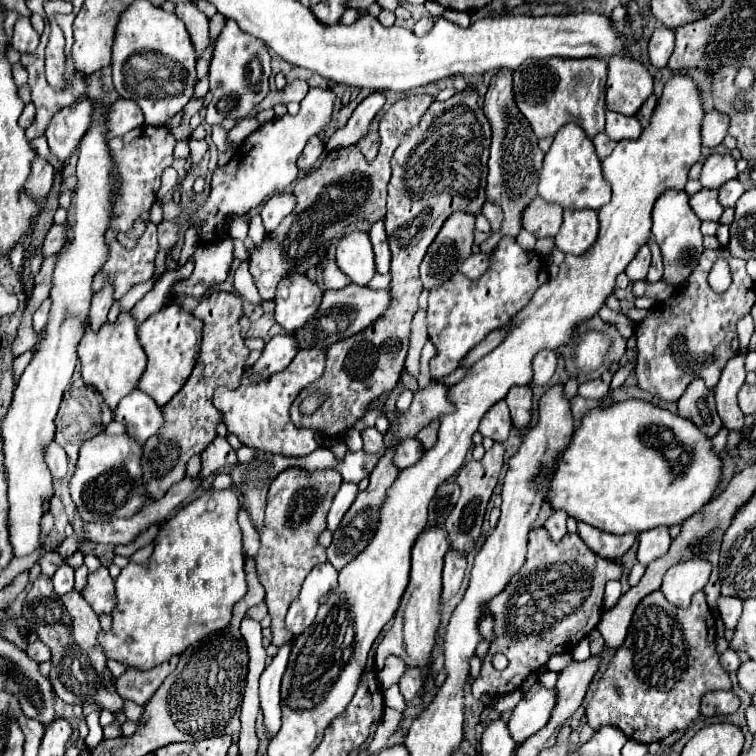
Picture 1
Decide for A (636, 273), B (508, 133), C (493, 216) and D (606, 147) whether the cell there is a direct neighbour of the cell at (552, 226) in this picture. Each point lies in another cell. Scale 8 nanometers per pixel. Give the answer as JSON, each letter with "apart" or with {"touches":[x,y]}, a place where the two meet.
{"A":"apart","B":{"touches":[524,210]},"C":"apart","D":"apart"}

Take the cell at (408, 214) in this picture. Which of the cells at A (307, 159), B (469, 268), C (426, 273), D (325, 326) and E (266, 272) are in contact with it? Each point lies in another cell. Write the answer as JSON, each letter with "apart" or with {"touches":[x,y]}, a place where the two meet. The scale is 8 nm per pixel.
{"A":"apart","B":"apart","C":{"touches":[435,237]},"D":{"touches":[369,325]},"E":{"touches":[392,156]}}

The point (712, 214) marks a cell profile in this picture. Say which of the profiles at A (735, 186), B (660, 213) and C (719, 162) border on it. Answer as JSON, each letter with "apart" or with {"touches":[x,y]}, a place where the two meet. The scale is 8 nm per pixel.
{"A":{"touches":[719,201]},"B":{"touches":[693,210]},"C":{"touches":[710,189]}}

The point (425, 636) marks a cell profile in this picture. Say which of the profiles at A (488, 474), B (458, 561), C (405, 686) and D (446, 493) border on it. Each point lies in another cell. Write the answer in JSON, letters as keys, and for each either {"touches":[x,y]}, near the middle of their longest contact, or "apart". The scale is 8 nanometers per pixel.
{"A":{"touches":[446,535]},"B":{"touches":[442,575]},"C":{"touches":[415,666]},"D":{"touches":[435,526]}}

